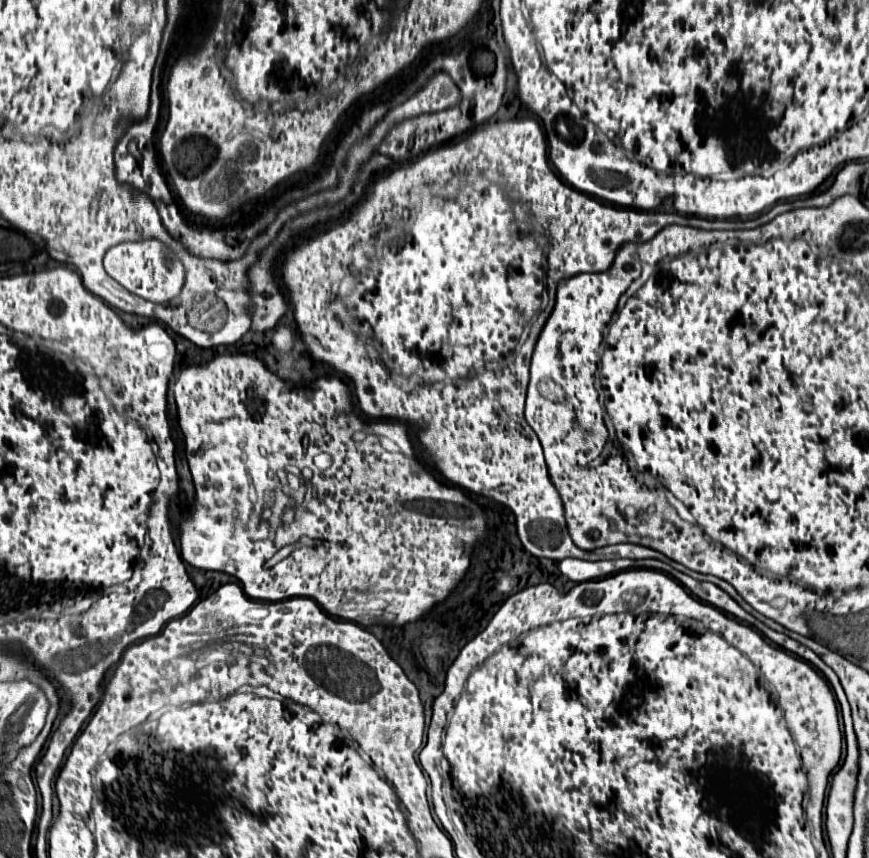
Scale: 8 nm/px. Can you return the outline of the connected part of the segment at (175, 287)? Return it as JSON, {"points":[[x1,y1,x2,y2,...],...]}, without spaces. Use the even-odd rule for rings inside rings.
{"points":[[144,240,144,242,120,244,120,246,110,248,106,252,106,256,104,256,104,268,126,290,130,290,132,294,136,294,140,298,152,300,156,304,172,300,180,292,180,288,184,284,184,268,182,268,182,264,178,262,178,264,168,266,164,246,158,240]]}

